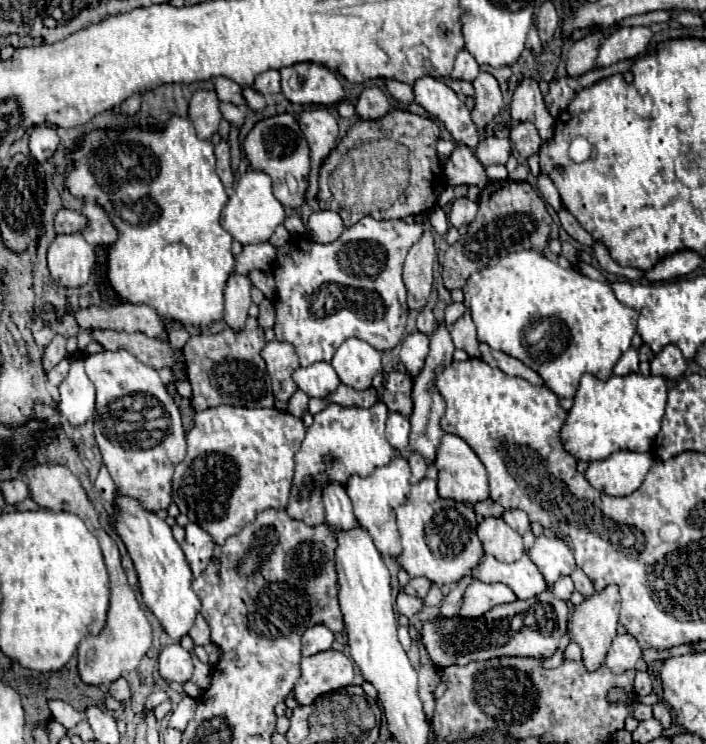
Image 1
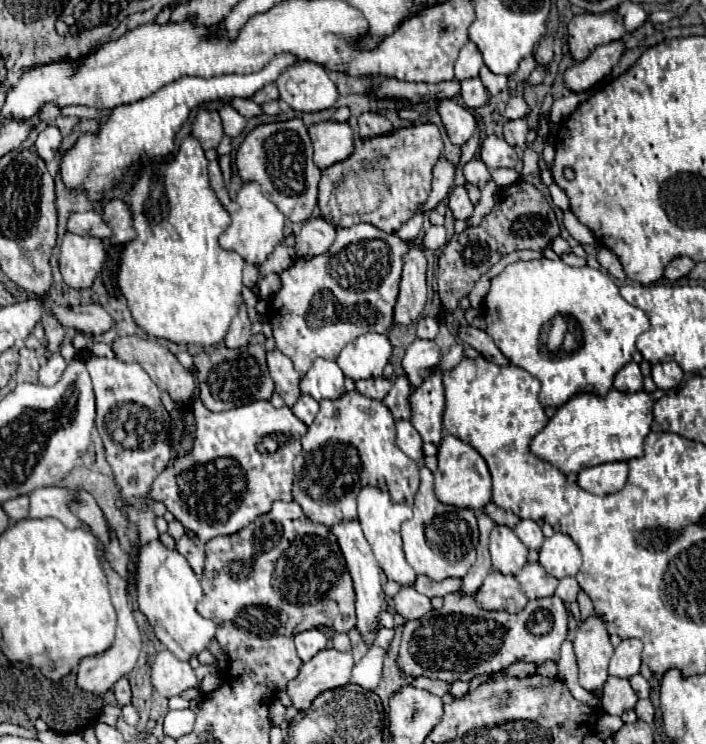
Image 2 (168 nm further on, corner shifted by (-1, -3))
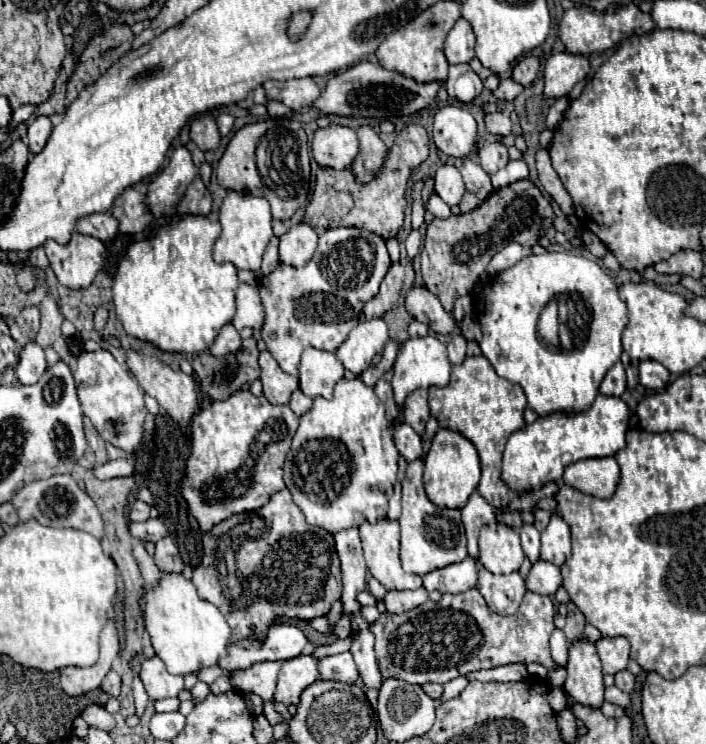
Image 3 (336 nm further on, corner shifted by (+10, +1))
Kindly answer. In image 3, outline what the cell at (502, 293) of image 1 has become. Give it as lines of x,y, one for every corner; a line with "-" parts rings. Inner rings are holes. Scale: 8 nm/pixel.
574,251
546,252
522,258
516,266
502,270
474,304
482,328
482,354
496,372
524,388
528,406
538,416
548,412
580,412
598,394
604,374
620,360
622,332
628,326
628,308
618,298
618,286
594,260
576,256
-
558,294
580,294
590,310
584,348
553,351
538,340
538,314

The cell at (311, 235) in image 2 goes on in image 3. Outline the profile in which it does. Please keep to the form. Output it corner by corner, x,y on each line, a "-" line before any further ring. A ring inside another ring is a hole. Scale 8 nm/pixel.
294,224
284,236
280,236
280,262
292,264
296,268
304,266
312,258
316,242
318,232
310,224

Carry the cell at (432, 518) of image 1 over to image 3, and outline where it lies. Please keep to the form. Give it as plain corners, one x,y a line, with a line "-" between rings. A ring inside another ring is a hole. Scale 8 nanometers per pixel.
408,462
402,480
402,516
400,516
400,562
404,572
424,576
436,568
444,568
454,562
462,562
466,552
466,536
460,520
460,510
440,508
432,504
422,486
424,462

